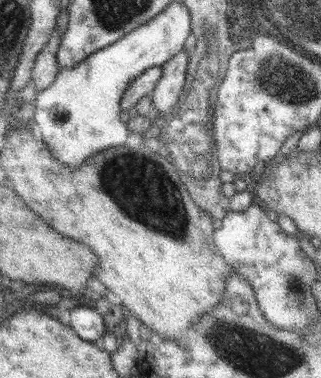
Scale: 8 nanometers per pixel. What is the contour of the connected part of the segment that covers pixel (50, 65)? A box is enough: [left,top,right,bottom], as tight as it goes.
[31,26,62,93]

